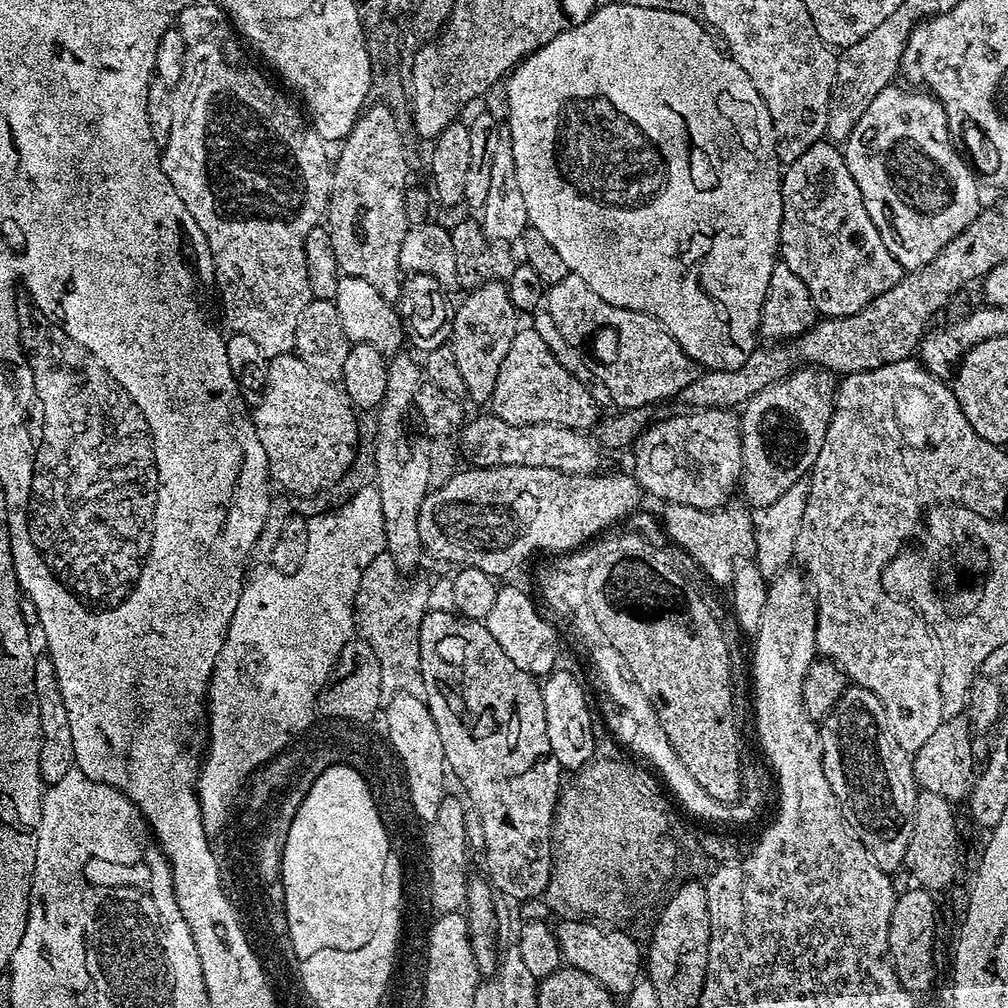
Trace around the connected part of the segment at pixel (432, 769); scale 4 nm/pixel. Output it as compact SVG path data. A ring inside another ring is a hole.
M405 690L394 694L383 705L382 716L388 719L388 732L386 739L392 743L392 750L396 755L404 757L407 764L409 780L412 783L412 794L416 809L420 816L432 819L436 815L438 806L442 806L442 798L446 795L444 788L444 772L446 776L446 765L444 763L444 751L442 750L442 737L438 734L438 726L434 726L434 718L430 714L427 703L415 691Z

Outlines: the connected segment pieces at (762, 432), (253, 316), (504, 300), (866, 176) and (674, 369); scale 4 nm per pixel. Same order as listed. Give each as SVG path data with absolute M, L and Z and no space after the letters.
M806 366L794 370L784 380L774 386L754 394L739 413L740 437L744 474L742 477L742 496L756 507L763 510L778 501L786 490L811 473L814 462L822 450L822 442L826 442L826 430L830 426L832 413L836 411L836 389L838 376L835 372L826 372L819 366Z
M189 2L180 11L178 27L182 34L182 42L186 42L186 62L182 70L182 78L176 83L175 88L171 89L174 115L172 125L170 125L170 138L162 146L160 165L166 178L170 178L170 186L174 186L174 190L178 190L178 198L182 198L182 202L186 202L186 210L190 210L194 222L198 222L198 230L202 230L202 234L210 246L216 275L214 288L218 293L219 307L220 304L224 307L224 320L229 324L229 329L250 338L257 344L258 350L262 350L264 356L269 358L286 356L294 349L294 333L298 330L298 318L302 318L302 310L306 310L306 306L313 300L310 278L306 278L304 243L306 234L310 234L310 230L317 228L325 219L328 211L328 202L332 194L333 169L330 156L328 160L329 145L312 129L305 113L295 103L292 105L274 85L268 84L267 78L258 69L248 65L248 60L244 57L243 52L245 49L238 39L238 33L219 3Z
M496 279L471 289L465 296L468 297L457 308L455 305L450 316L450 347L454 350L454 362L458 362L458 370L462 373L462 382L466 382L467 399L487 405L494 394L494 382L498 382L498 370L502 370L502 361L510 350L510 342L514 342L516 337L518 313L514 302L510 302L507 283Z
M889 86L882 89L874 98L874 102L870 102L870 106L866 106L866 114L862 114L862 118L858 118L850 138L844 141L842 145L842 151L846 166L862 194L862 202L866 206L866 214L870 214L870 222L874 222L878 234L882 234L882 242L886 242L886 250L890 250L890 254L894 254L894 258L899 262L901 268L915 270L926 266L926 262L933 260L948 242L958 234L962 234L974 222L981 210L982 201L980 201L980 188L976 185L976 181L978 181L976 172L973 171L973 167L962 155L961 149L957 145L957 149L952 145L952 128L948 125L951 124L950 117L946 114L944 107L927 90L917 90L912 86L907 86L908 88L896 87Z
M569 274L546 292L546 311L554 318L554 326L584 355L584 361L610 390L612 404L620 410L659 405L659 400L679 397L681 390L694 379L693 360L678 346L647 312L610 306L582 278Z

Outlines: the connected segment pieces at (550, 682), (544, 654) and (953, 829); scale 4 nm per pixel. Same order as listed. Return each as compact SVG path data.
M556 670L543 681L540 693L546 710L546 738L550 738L550 750L552 756L558 758L561 769L579 770L589 763L597 755L596 739L594 738L594 726L592 725L594 713L588 709L588 696L580 685L580 680L572 672L560 672Z
M497 587L494 607L490 609L486 623L490 634L494 634L494 642L502 646L502 654L506 654L520 672L527 672L533 678L544 678L557 667L560 640L551 622L540 617L535 602L522 589Z
M920 790L914 806L914 834L910 834L910 850L906 852L904 868L915 883L933 894L940 894L964 872L964 848L960 845L960 828L956 825L953 801L938 794Z

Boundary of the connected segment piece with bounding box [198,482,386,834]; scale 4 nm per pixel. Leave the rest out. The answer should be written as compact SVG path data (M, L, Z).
M368 482L341 508L308 520L306 558L292 576L256 576L245 583L208 682L206 720L210 725L210 743L198 781L200 813L208 833L222 831L224 823L233 819L236 799L249 783L248 775L283 753L292 740L303 737L312 719L317 719L320 694L333 679L342 650L356 632L356 595L362 574L385 551L382 498L378 498L375 483Z

